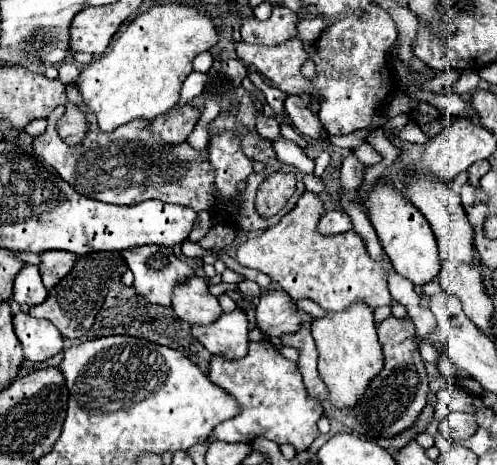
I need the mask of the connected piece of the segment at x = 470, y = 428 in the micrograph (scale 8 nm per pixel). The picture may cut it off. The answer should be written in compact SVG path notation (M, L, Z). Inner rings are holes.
M448 414L442 422L440 422L440 434L450 440L450 442L456 442L456 440L466 440L470 438L476 431L476 424L474 424L474 418L470 414Z

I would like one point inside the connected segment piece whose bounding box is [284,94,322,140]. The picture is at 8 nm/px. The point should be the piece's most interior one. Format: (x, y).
(303, 118)

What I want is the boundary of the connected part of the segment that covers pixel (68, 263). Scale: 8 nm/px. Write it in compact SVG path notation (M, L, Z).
M42 252L40 254L40 276L46 288L52 288L62 276L66 276L66 272L70 272L70 268L74 266L76 256L70 252Z

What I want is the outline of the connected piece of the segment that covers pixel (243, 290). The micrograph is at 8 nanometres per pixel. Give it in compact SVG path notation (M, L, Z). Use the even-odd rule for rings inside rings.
M250 280L240 282L240 284L238 284L238 292L240 292L242 296L262 296L260 286L258 286L256 282L250 282Z

